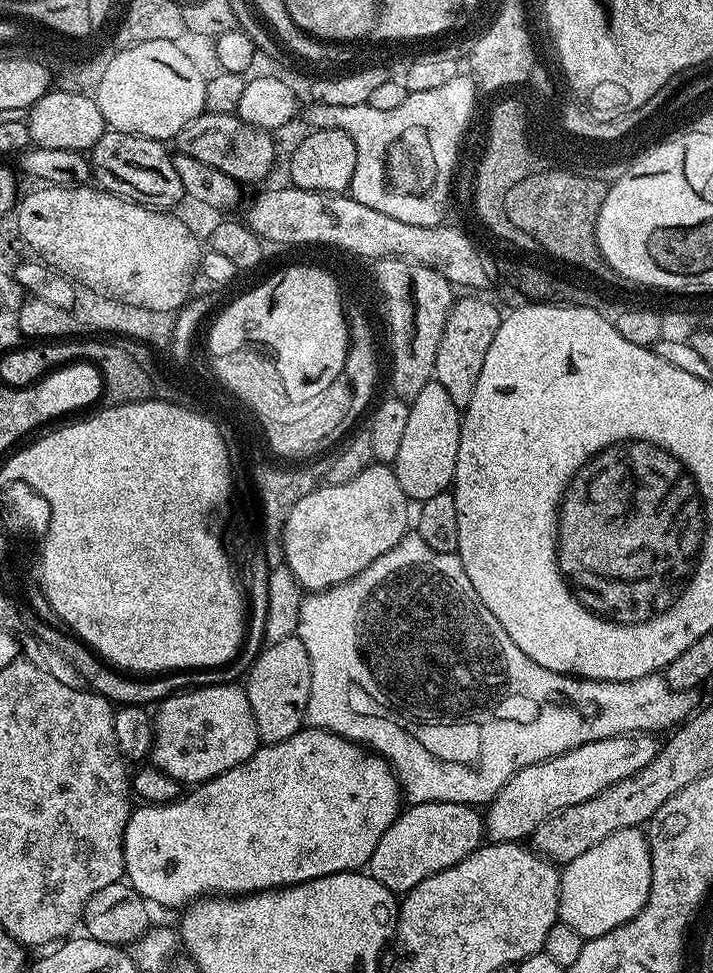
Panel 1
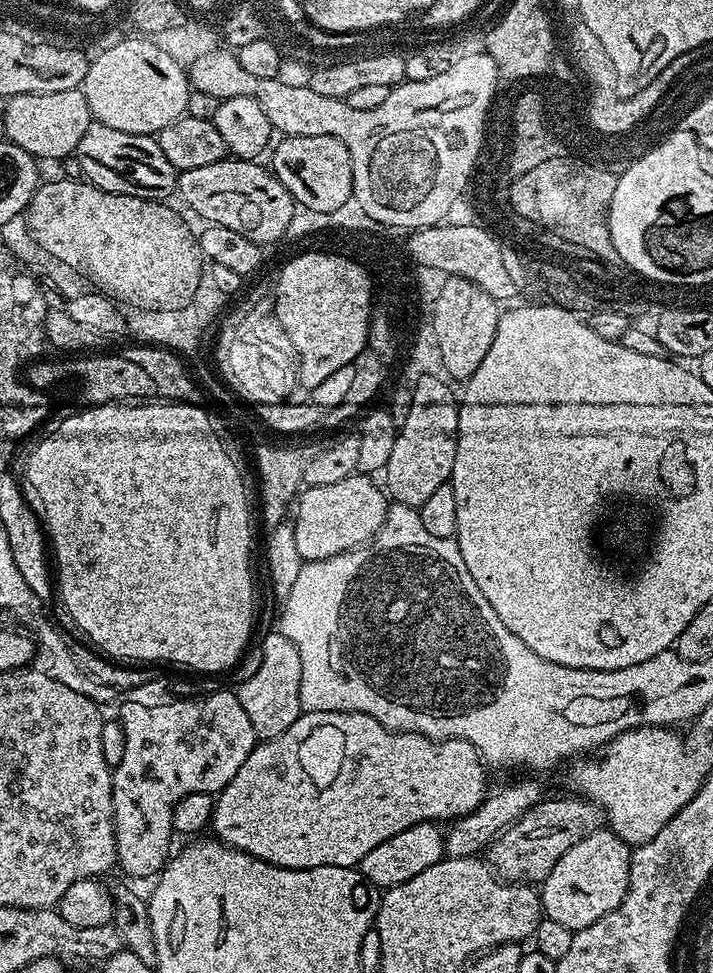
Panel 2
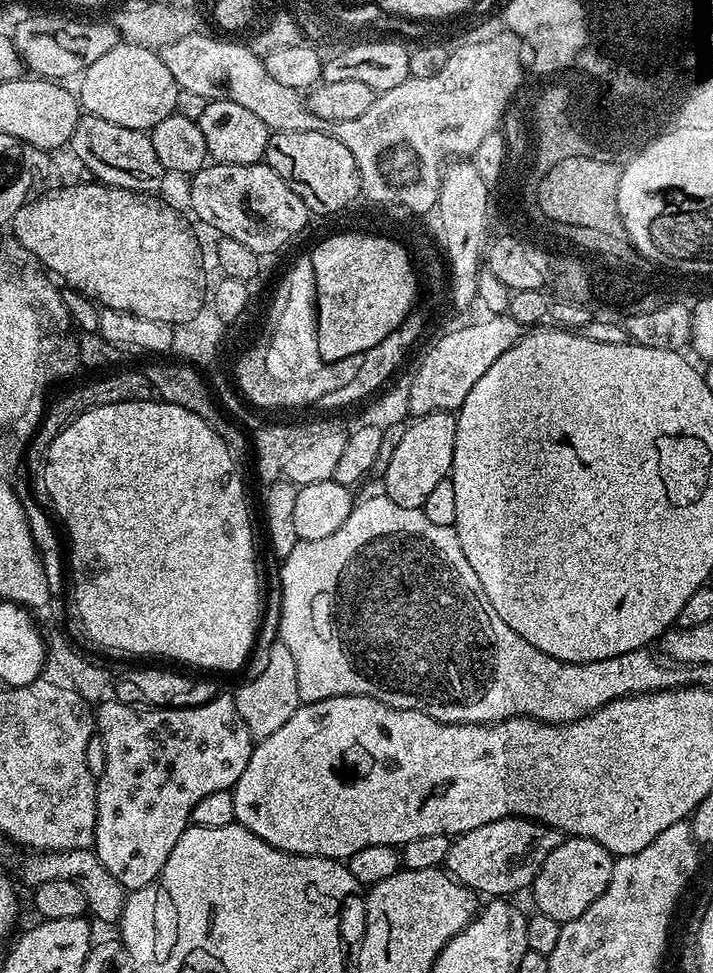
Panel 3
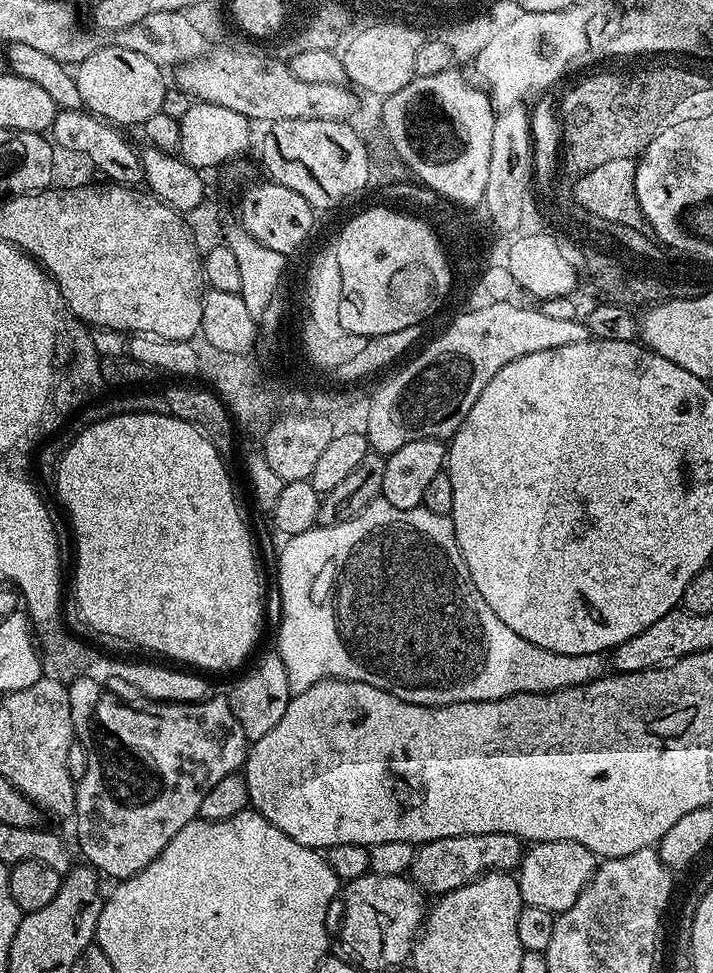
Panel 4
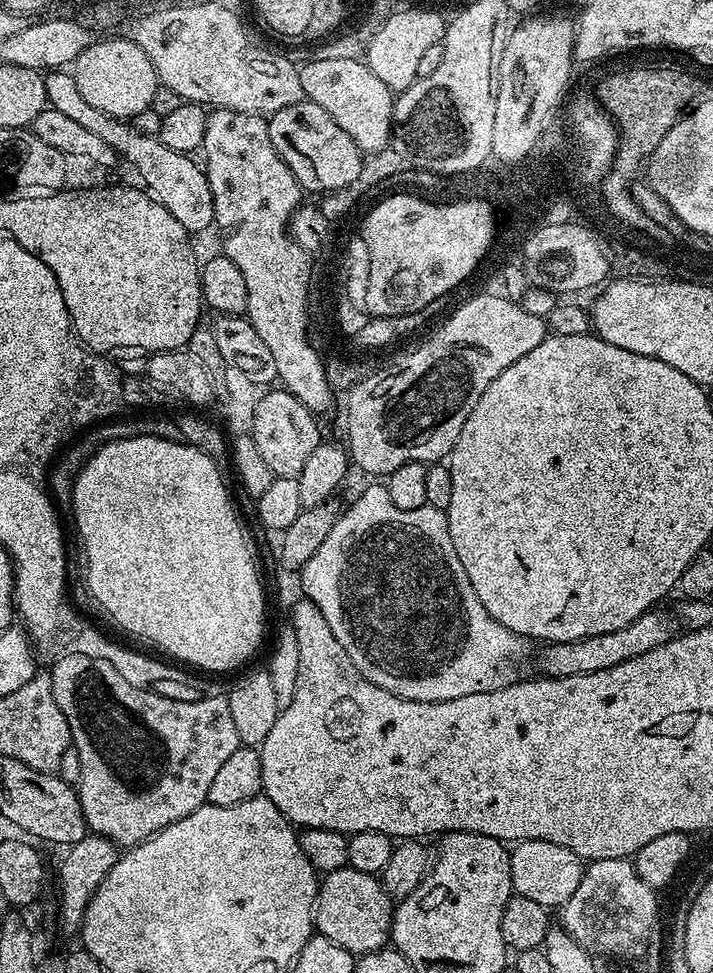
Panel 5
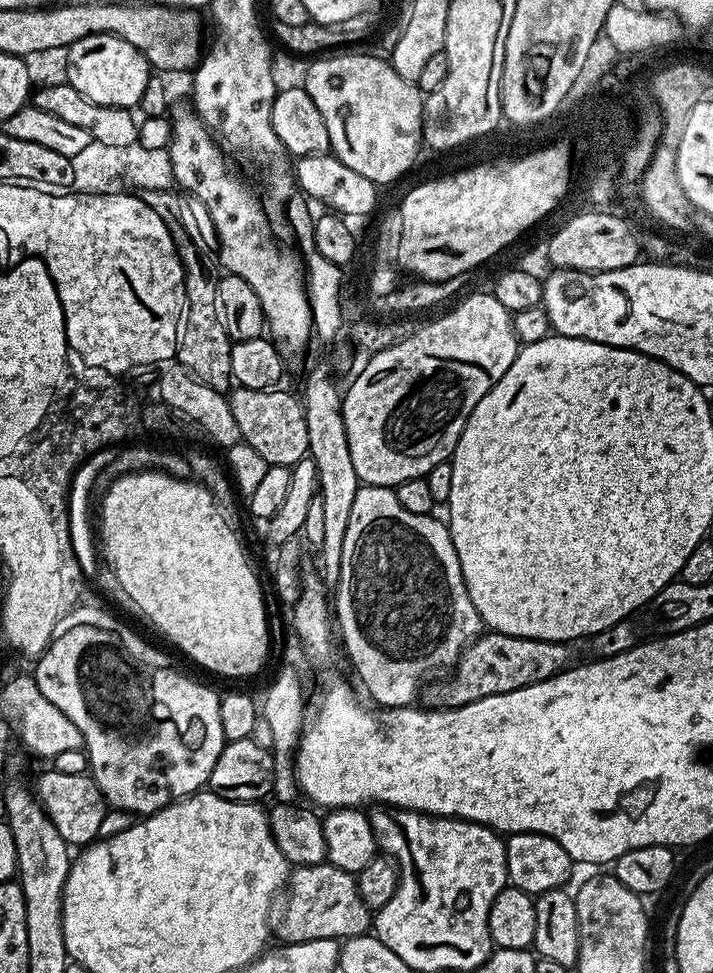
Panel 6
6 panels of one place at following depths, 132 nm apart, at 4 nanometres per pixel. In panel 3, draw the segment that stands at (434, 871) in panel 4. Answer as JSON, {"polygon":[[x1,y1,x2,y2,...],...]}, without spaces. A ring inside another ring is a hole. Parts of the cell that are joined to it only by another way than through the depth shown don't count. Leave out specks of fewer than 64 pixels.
{"polygon":[[507,816,486,826,462,832,449,843,443,867,459,884,484,898,512,898,515,892,531,889,542,862,560,845,562,833,539,820]]}

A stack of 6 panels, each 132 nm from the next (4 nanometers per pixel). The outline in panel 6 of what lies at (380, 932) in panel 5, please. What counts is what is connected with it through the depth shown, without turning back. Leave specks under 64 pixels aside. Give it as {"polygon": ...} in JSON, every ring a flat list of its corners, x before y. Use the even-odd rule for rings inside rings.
{"polygon":[[330,863,315,864,314,866,302,866,291,873,286,885,288,897,284,900,284,913,280,921,275,921,274,932,285,944,301,944,311,940,340,940,349,936,362,936,370,928,370,910,366,902,362,902,360,892,356,889,356,876,353,873,335,868]]}

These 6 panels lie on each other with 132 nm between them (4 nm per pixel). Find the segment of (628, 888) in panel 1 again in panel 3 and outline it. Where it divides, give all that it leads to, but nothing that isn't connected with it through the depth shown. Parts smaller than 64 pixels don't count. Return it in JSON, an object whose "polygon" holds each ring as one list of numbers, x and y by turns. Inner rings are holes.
{"polygon":[[568,836,561,839,550,858,542,862,542,870,538,870,536,881,532,883,530,895,536,903,535,911,561,922,578,918,578,914,582,914,582,910,606,890,613,859,612,853,590,838]]}

